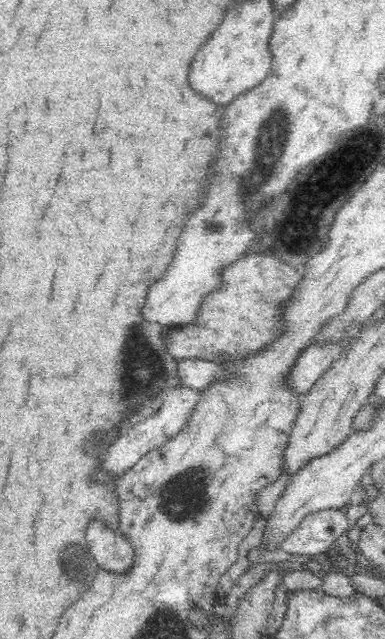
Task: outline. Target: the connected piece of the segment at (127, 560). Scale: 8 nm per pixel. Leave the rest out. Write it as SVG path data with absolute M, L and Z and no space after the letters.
M92 519L85 536L99 568L116 574L133 569L135 549L119 529L110 529L99 519Z

